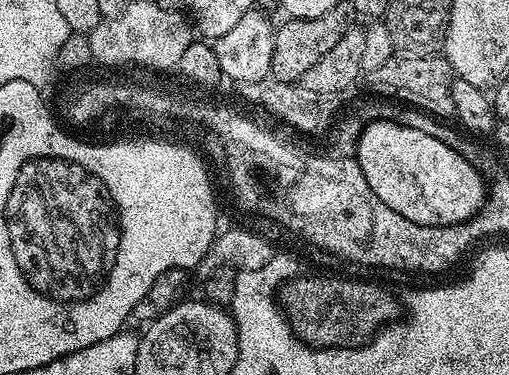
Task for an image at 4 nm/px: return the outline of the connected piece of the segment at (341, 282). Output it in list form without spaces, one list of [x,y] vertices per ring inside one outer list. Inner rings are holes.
[[[304,275],[281,286],[279,304],[296,337],[315,349],[355,349],[367,345],[398,316],[397,305],[399,309],[399,301],[381,285],[348,281],[345,277]]]

